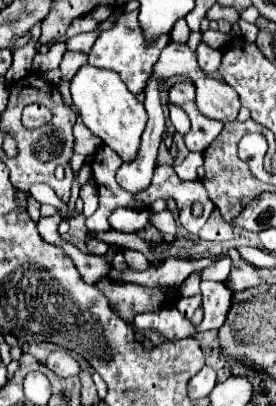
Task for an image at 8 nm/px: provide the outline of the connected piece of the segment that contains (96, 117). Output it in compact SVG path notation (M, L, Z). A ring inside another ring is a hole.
M87 63L71 79L71 95L73 105L77 107L85 127L103 143L107 143L115 153L119 153L123 161L131 161L137 155L141 133L147 123L147 113L145 107L135 99L135 95L129 93L129 89L125 89L119 73L99 69Z

